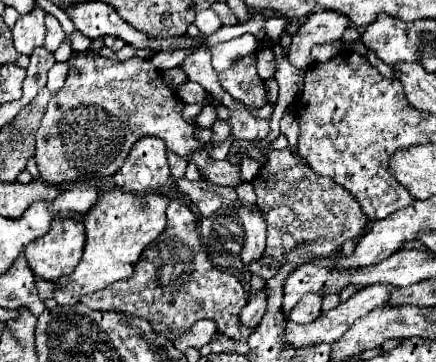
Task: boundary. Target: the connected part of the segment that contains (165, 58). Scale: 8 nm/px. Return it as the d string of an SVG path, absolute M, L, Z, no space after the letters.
M190 48L190 50L174 50L174 52L160 52L152 58L148 58L152 64L158 66L158 70L170 70L174 66L180 66L180 62L190 56L196 48Z

